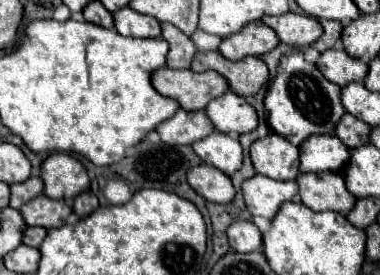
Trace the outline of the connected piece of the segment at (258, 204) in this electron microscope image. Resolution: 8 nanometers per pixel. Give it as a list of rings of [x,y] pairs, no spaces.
[[[253,175],[251,179],[245,179],[241,189],[247,211],[265,219],[271,219],[273,213],[277,213],[277,207],[281,207],[281,203],[297,199],[295,181],[275,181],[263,175]]]

